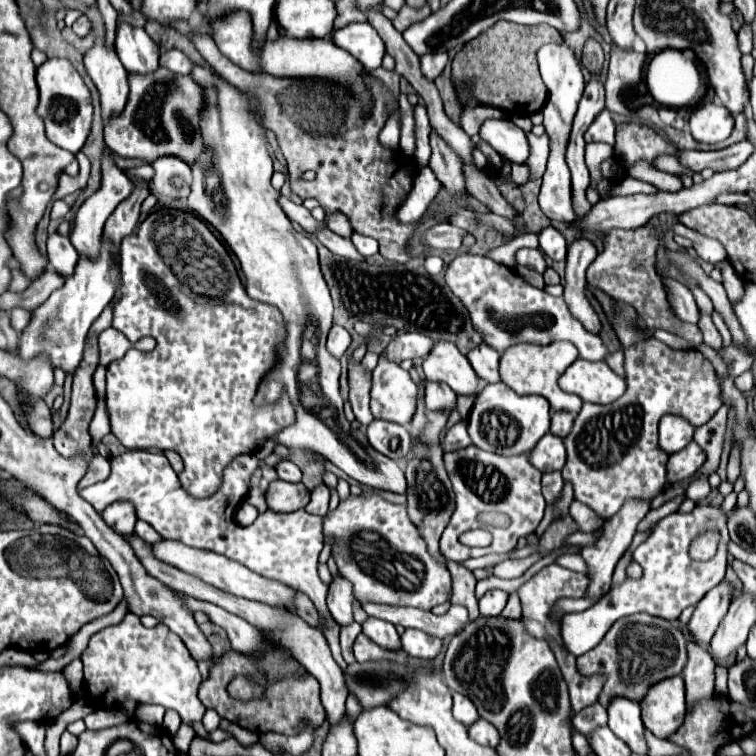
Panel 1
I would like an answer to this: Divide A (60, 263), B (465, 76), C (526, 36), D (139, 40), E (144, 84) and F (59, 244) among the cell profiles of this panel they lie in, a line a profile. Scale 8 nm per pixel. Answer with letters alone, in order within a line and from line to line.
A F
B C
D
E

